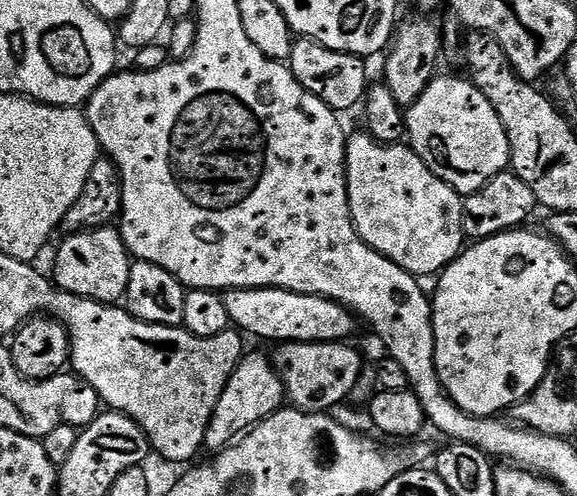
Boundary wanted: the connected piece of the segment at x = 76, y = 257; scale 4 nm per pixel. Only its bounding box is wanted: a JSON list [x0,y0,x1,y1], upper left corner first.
[54,225,132,304]

